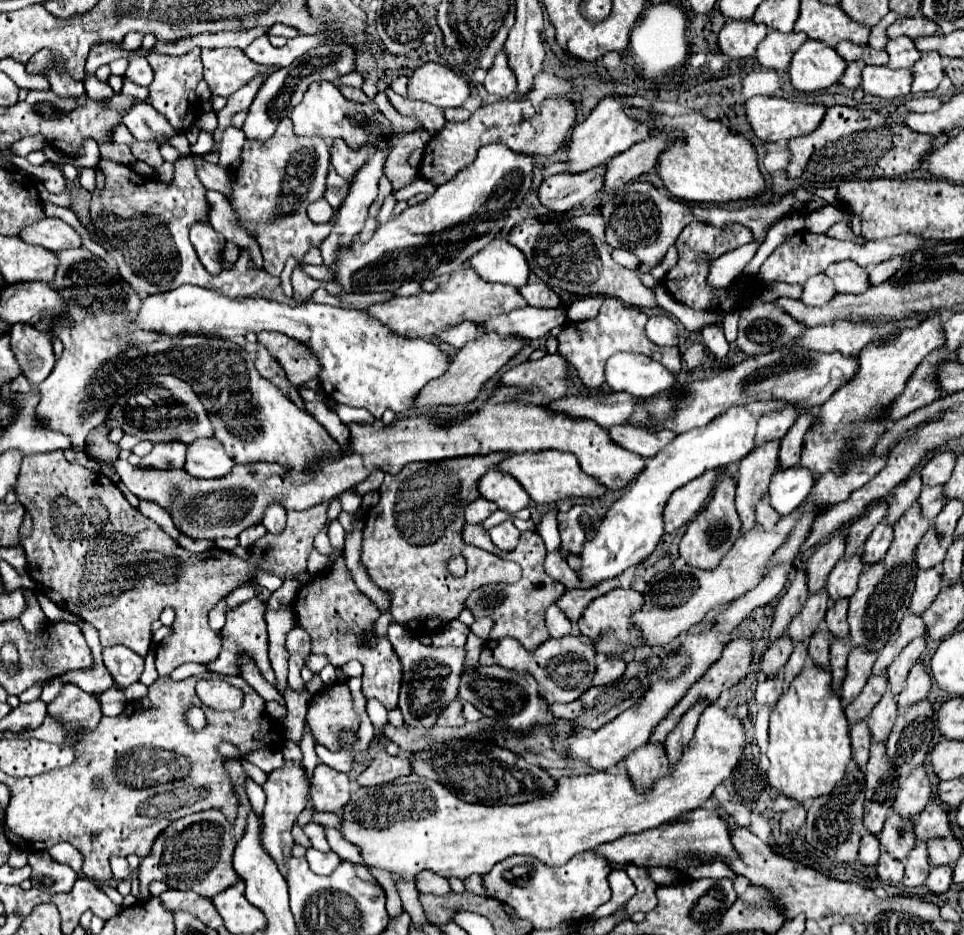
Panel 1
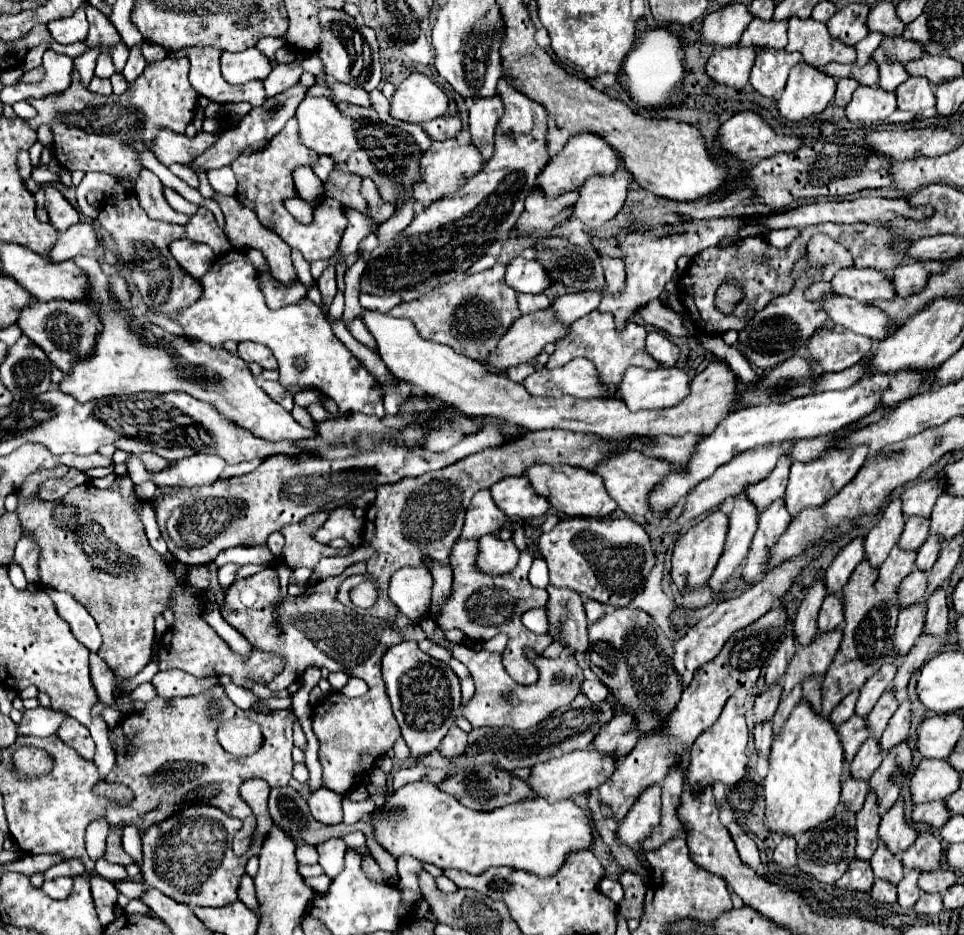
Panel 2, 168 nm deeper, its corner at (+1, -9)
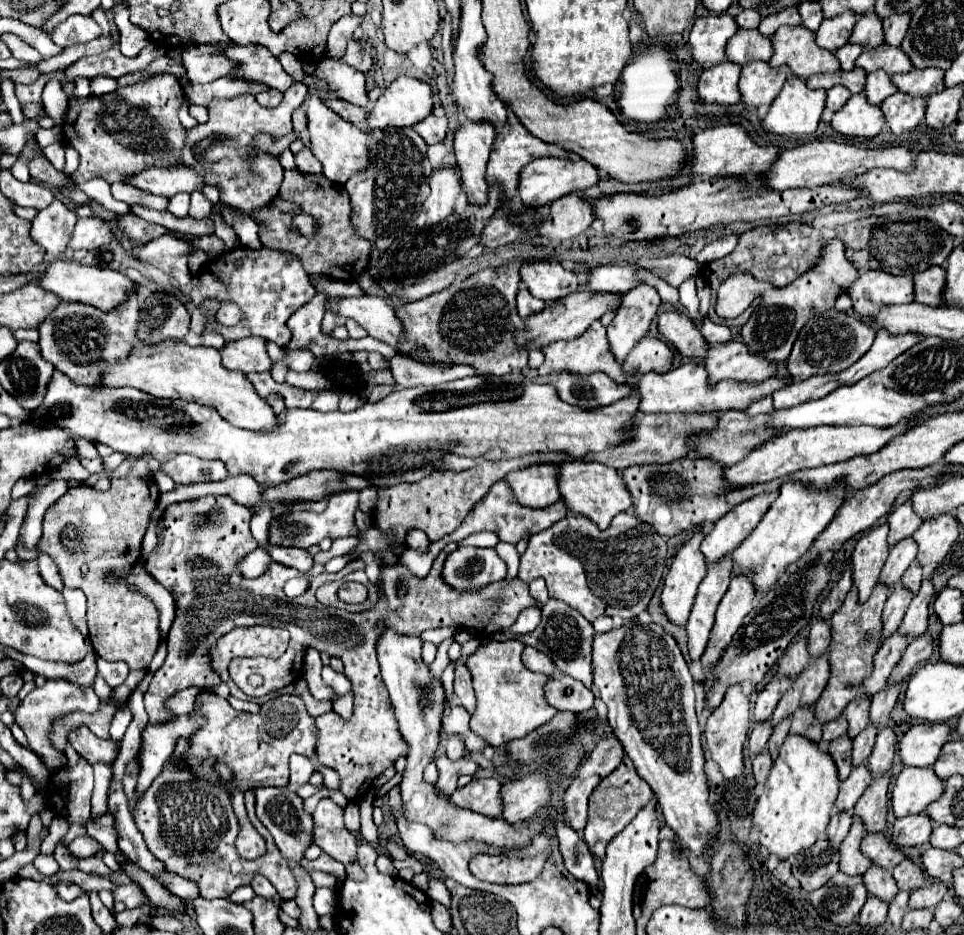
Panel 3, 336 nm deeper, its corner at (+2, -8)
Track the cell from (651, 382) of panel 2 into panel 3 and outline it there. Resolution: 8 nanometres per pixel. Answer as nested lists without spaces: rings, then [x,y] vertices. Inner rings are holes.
[[[686,363],[680,365],[666,375],[660,375],[656,371],[644,373],[638,377],[634,389],[640,393],[640,405],[638,409],[642,413],[708,413],[708,411],[728,411],[728,409],[746,409],[754,399],[760,399],[768,393],[774,393],[776,389],[782,389],[790,383],[790,379],[766,379],[756,385],[742,385],[736,381],[722,381],[714,389],[708,389],[708,373],[702,365]]]

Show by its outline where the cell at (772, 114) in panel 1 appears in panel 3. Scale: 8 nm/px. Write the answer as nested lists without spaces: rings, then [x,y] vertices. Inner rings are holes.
[[[716,125],[694,135],[694,161],[692,171],[702,177],[728,177],[728,175],[758,175],[768,171],[768,163],[780,155],[780,147],[760,147],[752,141],[742,125]]]

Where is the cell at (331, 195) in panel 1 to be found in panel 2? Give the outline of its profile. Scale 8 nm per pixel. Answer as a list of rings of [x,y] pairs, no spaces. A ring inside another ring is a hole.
[[[297,166],[293,170],[293,180],[295,180],[299,196],[303,200],[317,200],[317,196],[321,196],[325,200],[323,182],[313,174],[311,166]]]

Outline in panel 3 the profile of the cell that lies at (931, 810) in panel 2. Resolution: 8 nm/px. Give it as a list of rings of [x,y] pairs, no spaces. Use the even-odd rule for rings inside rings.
[[[908,815],[904,819],[896,819],[892,829],[892,841],[898,847],[912,847],[912,845],[926,845],[930,839],[930,833],[934,829],[932,819],[928,815]]]

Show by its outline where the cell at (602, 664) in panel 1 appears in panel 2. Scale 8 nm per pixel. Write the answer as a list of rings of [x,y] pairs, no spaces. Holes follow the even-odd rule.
[[[587,678],[587,680],[583,680],[581,692],[583,692],[591,702],[601,702],[601,700],[605,700],[607,694],[609,694],[609,690],[607,690],[597,678]]]

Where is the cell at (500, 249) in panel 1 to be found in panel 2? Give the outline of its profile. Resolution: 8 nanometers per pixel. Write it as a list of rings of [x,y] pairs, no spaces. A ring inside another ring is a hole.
[[[517,256],[509,262],[505,282],[517,292],[529,294],[541,294],[553,284],[549,272],[541,264],[537,264],[537,260],[527,260],[523,256]]]

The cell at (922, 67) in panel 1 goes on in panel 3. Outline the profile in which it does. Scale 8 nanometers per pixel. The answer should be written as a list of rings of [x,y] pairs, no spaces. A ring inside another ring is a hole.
[[[898,91],[882,103],[882,111],[886,115],[888,129],[894,135],[902,135],[904,131],[912,131],[924,121],[926,99],[912,99],[912,95]]]

